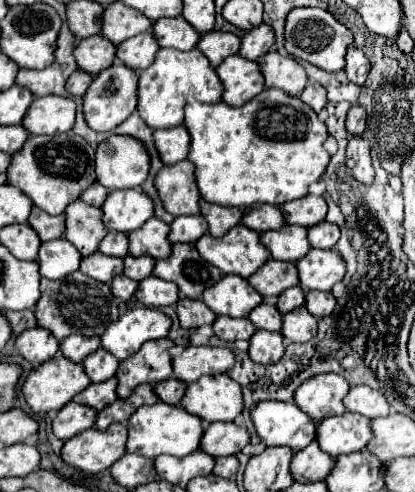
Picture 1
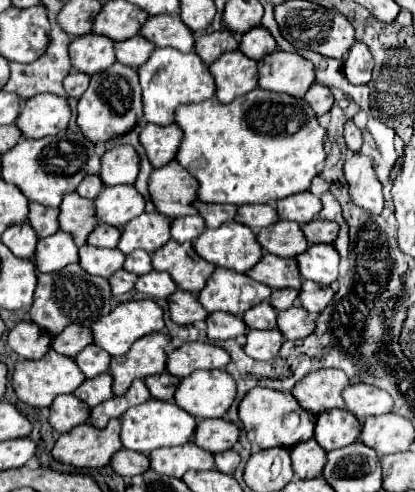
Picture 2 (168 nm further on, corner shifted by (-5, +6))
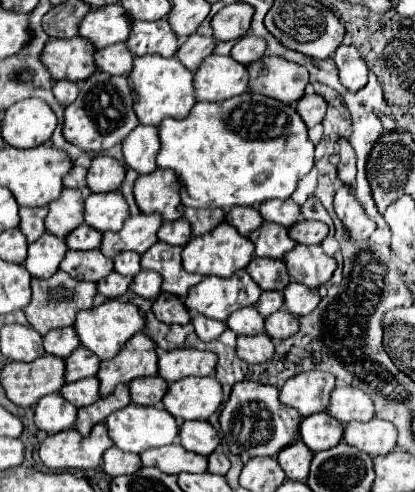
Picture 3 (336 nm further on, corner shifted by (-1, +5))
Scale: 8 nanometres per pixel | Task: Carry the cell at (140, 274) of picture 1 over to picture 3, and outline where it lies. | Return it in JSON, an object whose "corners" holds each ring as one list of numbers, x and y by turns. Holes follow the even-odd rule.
{"corners":[[124,251,118,257,114,257,114,271,118,271,120,275,138,275,142,271,140,267,140,255,136,251]]}

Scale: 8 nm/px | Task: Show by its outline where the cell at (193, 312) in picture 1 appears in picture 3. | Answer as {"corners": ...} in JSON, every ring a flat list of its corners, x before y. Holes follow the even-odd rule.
{"corners":[[160,293,160,297,152,305,152,311,162,323,168,323,168,325,186,325,186,323,190,323,188,309,180,301,180,297,176,297,172,293]]}

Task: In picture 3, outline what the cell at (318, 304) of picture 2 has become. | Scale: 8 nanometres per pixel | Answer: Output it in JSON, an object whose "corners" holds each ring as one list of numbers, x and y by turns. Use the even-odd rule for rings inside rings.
{"corners":[[296,281,284,289,284,305,296,317,312,313,318,303,320,303,318,289,310,289,310,287,296,283]]}

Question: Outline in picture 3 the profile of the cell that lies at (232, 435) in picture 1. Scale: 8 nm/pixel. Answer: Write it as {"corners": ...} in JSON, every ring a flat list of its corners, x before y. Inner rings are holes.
{"corners":[[188,421,180,427,180,443,184,449,206,457,220,445,220,435,208,421]]}

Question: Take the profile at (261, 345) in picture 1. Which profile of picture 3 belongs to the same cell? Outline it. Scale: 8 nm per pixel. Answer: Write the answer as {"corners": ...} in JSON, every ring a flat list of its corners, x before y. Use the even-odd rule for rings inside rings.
{"corners":[[266,333,238,335,236,351,238,351,238,357,246,363,264,363,264,361,272,359,274,345,272,345,272,339]]}

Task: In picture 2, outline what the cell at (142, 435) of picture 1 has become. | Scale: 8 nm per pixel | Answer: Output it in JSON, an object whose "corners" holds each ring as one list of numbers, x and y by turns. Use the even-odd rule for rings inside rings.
{"corners":[[154,398,126,410,120,416,120,422,122,422,122,430,120,430,122,446,142,454,150,454,152,450,162,446,182,446,192,438,196,430,196,418,192,418,186,410,180,410,180,406,176,406,174,402,162,402]]}

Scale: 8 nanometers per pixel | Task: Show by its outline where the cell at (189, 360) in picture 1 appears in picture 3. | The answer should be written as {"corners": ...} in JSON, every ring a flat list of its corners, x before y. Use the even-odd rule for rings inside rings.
{"corners":[[172,349,160,355,158,367,160,377,168,383,188,375,212,375,216,369,216,353,212,351,198,351,198,349]]}

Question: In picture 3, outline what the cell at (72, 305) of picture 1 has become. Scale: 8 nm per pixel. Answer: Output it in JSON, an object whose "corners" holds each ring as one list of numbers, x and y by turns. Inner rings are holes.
{"corners":[[56,271,50,279,32,279,32,301,24,309,24,315,26,315,28,323,40,335,46,335,52,329,72,325,78,311,92,309,94,307,92,303,94,303,96,295,98,295,96,283,92,283,92,281,78,281,78,279,72,279,64,271]]}

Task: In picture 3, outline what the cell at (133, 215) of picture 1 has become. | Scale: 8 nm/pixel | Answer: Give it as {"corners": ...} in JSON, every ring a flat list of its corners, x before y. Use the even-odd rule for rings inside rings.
{"corners":[[120,191,90,193,86,197,84,221,90,227,98,229,100,233,118,231,128,215,130,215,130,209,128,209,128,203]]}

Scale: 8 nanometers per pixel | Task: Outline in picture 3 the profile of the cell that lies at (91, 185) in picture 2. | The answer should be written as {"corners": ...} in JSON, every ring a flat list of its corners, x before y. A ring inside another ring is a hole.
{"corners":[[76,165,72,169,72,175,68,175,68,179,64,179,64,187,72,187,72,189,80,189,80,191,86,191,86,169]]}

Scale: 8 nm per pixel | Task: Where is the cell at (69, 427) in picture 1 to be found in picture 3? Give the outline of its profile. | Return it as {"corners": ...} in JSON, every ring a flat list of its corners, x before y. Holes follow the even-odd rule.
{"corners":[[60,393,46,395,36,405,34,423,38,429,46,431,48,435,64,429,72,429,76,421,76,407,68,403]]}

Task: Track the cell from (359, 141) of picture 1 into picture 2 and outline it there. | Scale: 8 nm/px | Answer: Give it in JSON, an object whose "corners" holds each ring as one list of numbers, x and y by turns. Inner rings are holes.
{"corners":[[354,154,344,164,344,176,350,186,348,192,352,202,374,216,380,214,384,208,384,198,382,184,372,170,372,158,366,154]]}

